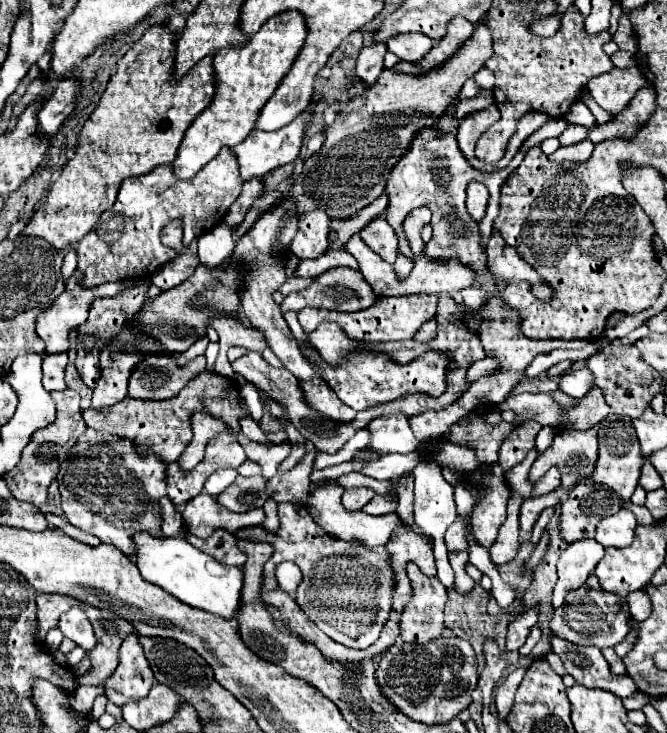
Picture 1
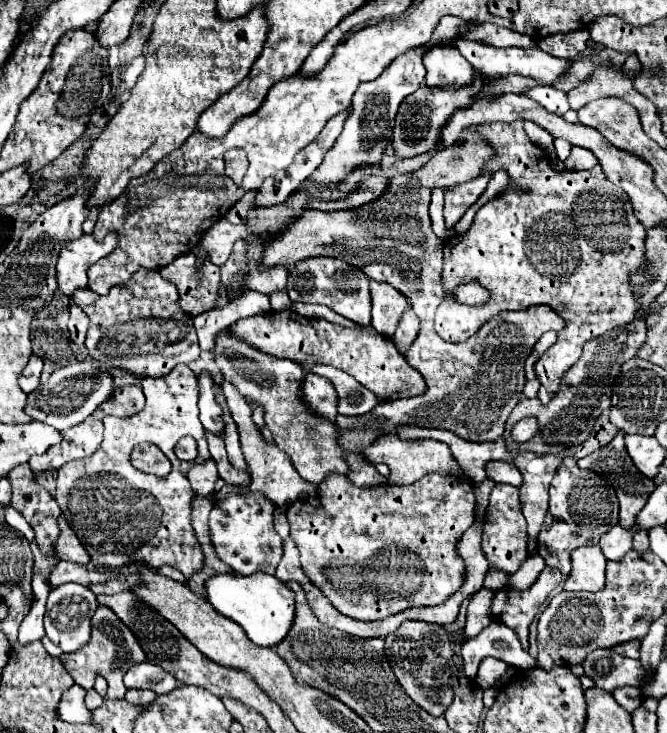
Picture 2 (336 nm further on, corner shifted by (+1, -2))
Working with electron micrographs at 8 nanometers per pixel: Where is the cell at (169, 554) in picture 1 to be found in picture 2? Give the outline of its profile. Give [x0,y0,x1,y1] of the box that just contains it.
[203,572,295,646]

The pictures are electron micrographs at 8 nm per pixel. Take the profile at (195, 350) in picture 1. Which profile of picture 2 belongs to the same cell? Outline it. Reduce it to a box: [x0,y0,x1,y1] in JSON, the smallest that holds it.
[55,364,211,578]

